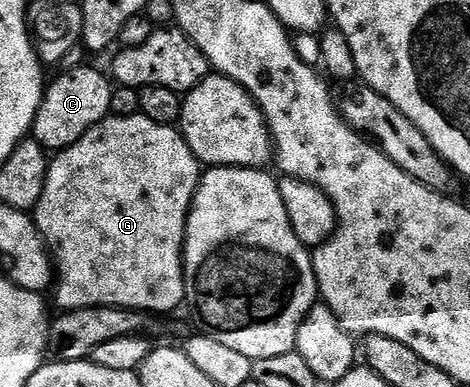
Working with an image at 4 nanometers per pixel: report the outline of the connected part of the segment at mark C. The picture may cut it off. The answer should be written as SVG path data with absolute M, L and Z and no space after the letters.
M72 68L44 89L38 114L32 123L31 135L45 150L69 148L82 134L101 124L111 113L111 96L114 84L96 68Z

